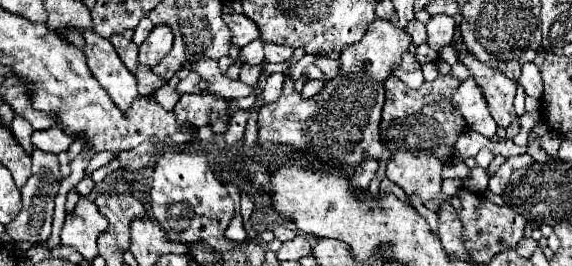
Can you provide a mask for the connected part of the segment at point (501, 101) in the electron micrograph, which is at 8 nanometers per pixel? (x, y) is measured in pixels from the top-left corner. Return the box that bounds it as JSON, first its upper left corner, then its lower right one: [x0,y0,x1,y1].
[453,41,517,127]

